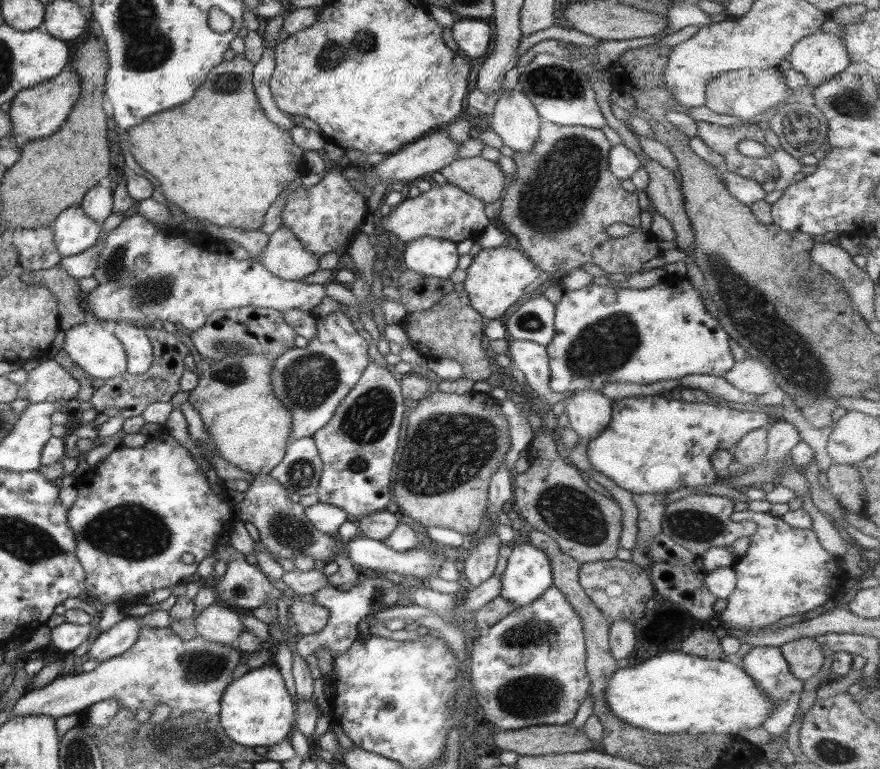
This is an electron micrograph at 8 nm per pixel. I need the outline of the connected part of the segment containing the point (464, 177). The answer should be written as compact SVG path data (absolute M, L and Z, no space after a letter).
M480 155L469 158L456 158L450 164L443 166L439 172L446 177L448 183L465 190L468 194L481 200L485 205L490 204L490 202L500 201L509 181L509 176L500 170L498 162L486 160Z

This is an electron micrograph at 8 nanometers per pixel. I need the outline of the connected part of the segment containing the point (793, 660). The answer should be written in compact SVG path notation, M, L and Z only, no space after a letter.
M815 638L794 639L782 643L779 649L787 660L792 674L803 682L814 676L824 664L826 652Z

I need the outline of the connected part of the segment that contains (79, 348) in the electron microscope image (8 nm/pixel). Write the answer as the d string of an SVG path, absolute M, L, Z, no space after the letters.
M86 320L78 323L78 326L72 326L70 330L65 331L65 334L62 349L74 364L80 366L90 376L106 381L127 372L127 356L124 346L114 336L111 325L100 320Z

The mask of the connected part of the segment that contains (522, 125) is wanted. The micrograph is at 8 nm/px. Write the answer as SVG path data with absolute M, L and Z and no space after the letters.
M516 88L498 97L491 120L490 128L516 153L531 149L543 121L530 97Z

